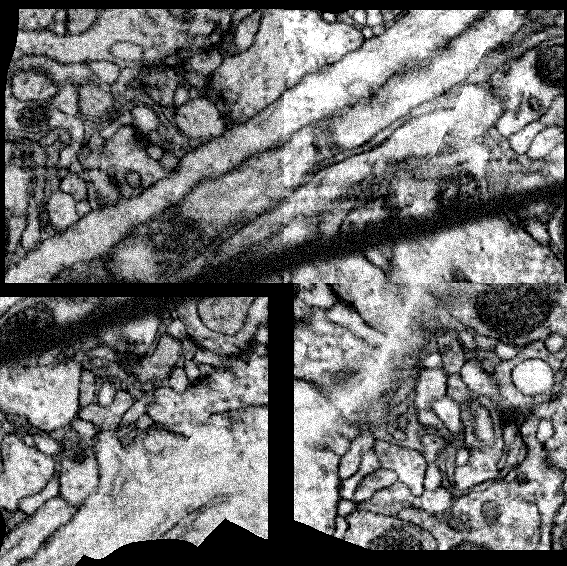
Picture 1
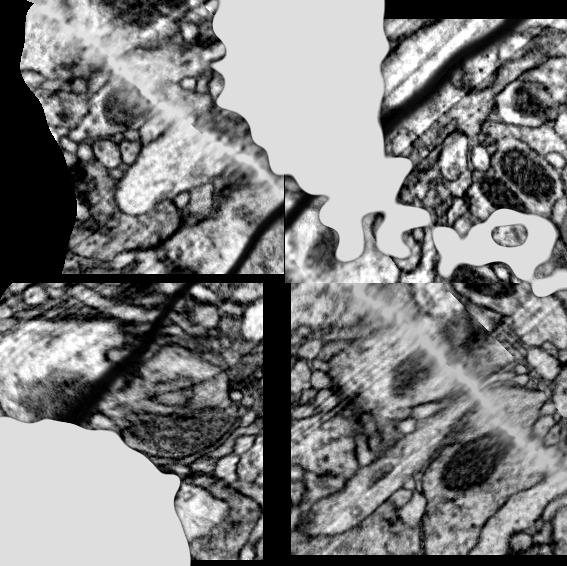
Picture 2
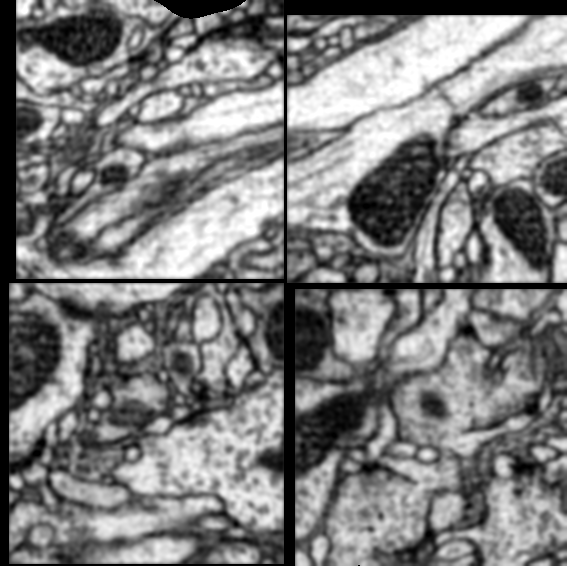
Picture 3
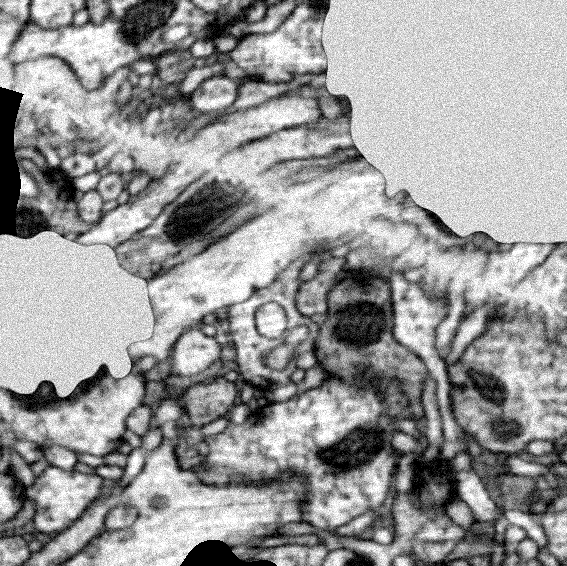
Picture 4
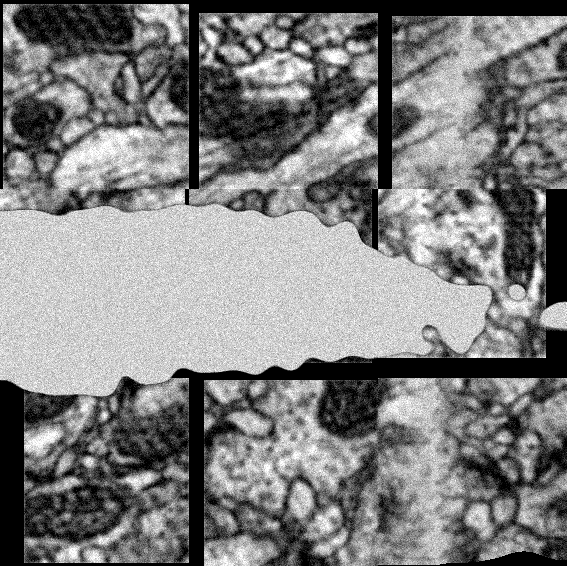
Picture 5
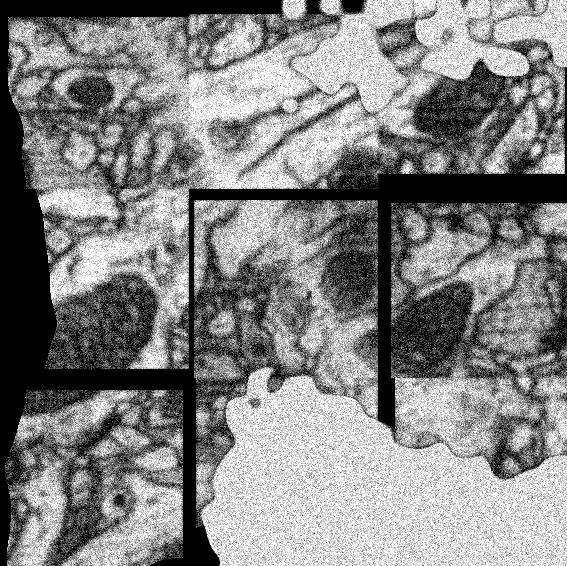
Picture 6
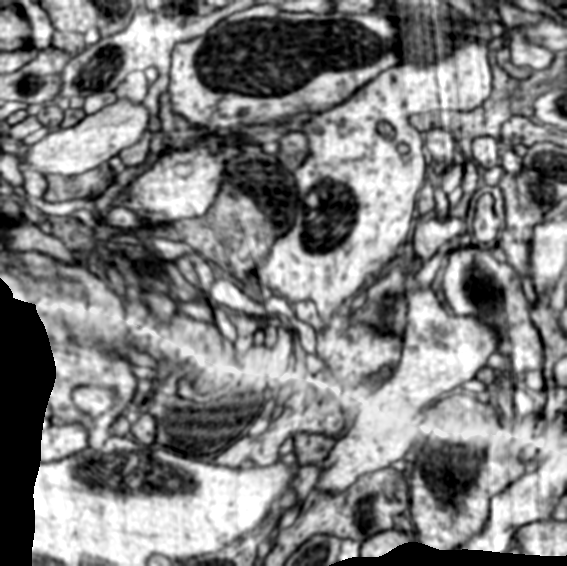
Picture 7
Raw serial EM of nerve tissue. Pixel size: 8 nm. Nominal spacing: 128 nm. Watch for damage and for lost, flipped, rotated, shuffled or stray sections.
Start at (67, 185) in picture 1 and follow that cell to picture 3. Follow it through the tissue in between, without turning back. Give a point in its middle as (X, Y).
(34, 179)

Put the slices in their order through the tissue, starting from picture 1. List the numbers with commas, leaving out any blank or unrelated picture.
1, 4, 3, 6, 5, 2, 7

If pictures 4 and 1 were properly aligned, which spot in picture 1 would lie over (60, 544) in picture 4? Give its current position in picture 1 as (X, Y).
(22, 531)

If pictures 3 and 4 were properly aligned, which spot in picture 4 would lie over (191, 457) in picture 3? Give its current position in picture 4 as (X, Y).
(258, 458)

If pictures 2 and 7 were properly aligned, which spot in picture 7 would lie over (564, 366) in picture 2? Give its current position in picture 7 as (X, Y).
(541, 405)

